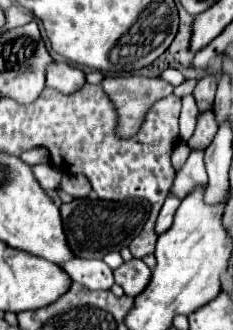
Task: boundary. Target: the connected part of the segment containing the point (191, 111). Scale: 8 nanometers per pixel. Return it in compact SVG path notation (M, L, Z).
M185 96L183 98L183 110L181 110L181 140L189 140L193 130L195 130L195 124L197 124L197 116L199 116L199 110L197 110L197 104L195 104L195 98L193 96Z

